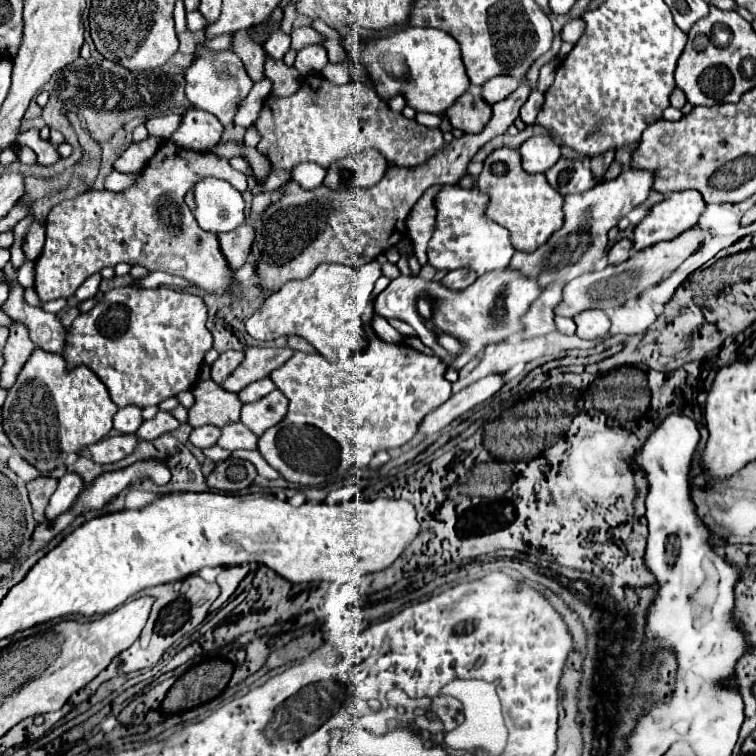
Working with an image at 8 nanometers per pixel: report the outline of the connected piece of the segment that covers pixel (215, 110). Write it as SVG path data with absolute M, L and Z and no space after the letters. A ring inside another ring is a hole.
M201 46L197 48L197 58L193 60L193 64L185 72L185 80L187 80L185 94L187 94L189 102L195 108L201 108L201 110L215 114L219 118L219 122L225 126L233 122L237 106L241 104L241 100L247 96L247 92L253 86L253 82L249 80L243 64L235 52L211 54Z

